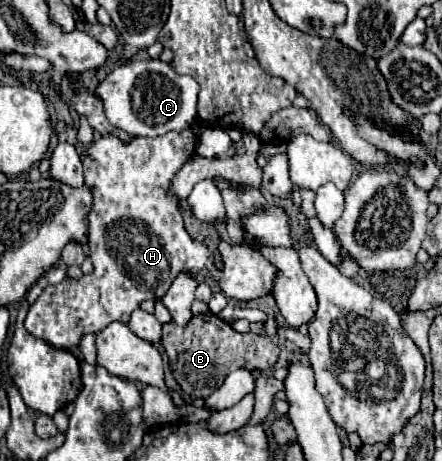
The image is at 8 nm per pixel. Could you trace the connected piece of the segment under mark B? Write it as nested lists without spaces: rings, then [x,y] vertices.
[[[214,313],[196,315],[186,327],[180,327],[174,321],[164,325],[162,345],[170,359],[172,375],[190,401],[212,395],[234,369],[246,367],[250,371],[270,371],[280,353],[270,339],[256,333],[238,333]]]

